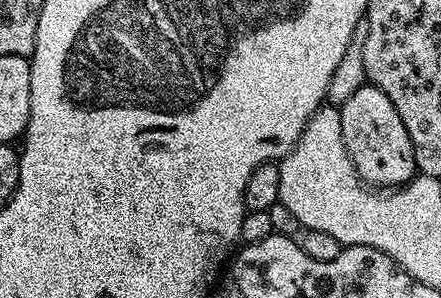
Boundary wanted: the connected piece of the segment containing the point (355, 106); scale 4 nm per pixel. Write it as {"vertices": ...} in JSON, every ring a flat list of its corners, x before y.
{"vertices":[[365,83,354,95,340,106,340,127,344,135,344,147,348,147,348,155,360,175,360,179,371,187,401,187,409,183,418,173,412,139,408,139,408,127,404,127,400,115,396,115,396,107,392,107,392,99,384,95,375,85]]}

